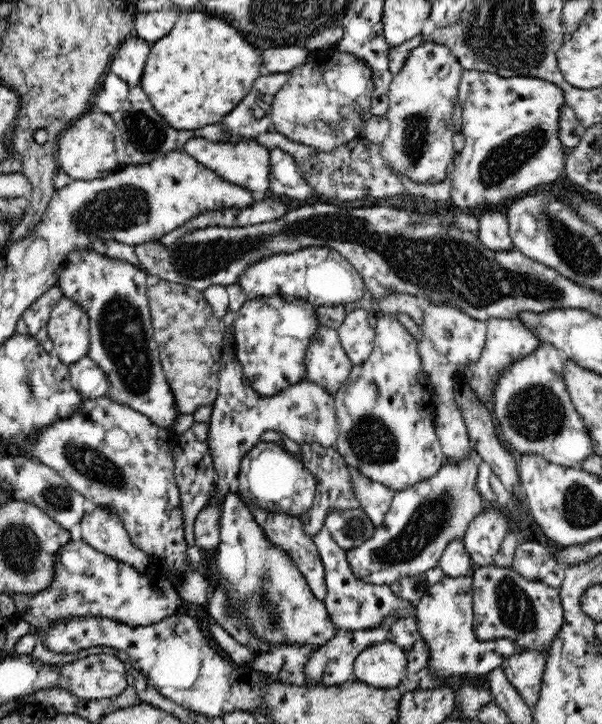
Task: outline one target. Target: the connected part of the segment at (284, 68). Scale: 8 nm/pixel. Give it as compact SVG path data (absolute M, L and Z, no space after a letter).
M306 47L268 48L262 54L261 74L266 76L280 72L291 72L297 66L304 64L310 55L311 53Z

